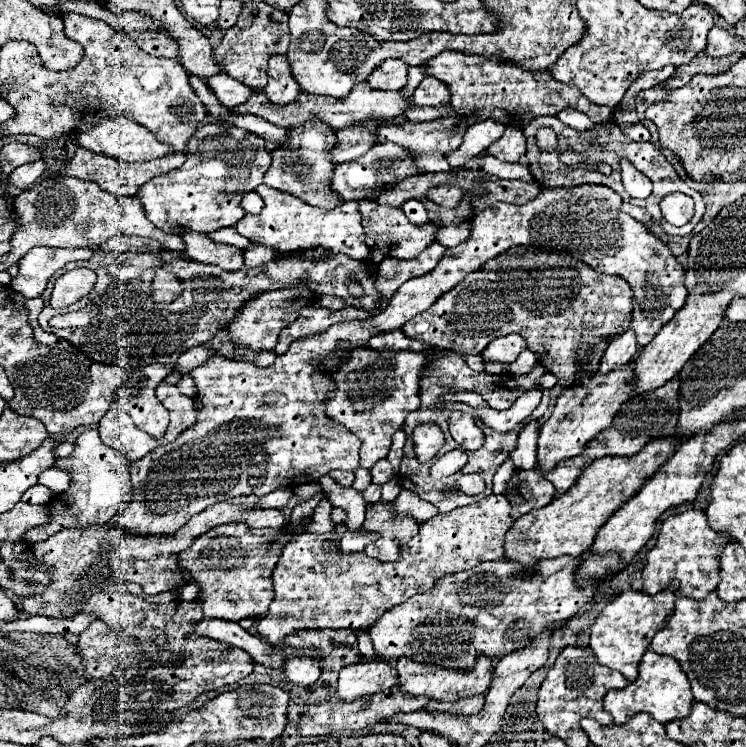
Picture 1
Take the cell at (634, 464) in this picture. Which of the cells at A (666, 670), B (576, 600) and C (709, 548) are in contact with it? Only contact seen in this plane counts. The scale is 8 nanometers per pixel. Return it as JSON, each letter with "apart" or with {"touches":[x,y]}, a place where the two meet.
{"A":"apart","B":{"touches":[542,559]},"C":"apart"}

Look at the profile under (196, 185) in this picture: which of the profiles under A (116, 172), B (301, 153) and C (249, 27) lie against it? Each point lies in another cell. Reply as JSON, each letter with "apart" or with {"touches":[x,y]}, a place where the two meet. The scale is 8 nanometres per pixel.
{"A":{"touches":[163,173]},"B":{"touches":[268,169]},"C":"apart"}

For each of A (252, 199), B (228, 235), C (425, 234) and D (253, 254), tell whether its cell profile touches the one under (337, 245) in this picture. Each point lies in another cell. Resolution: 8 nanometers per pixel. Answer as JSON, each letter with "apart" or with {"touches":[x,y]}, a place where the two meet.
{"A":{"touches":[263,204]},"B":{"touches":[242,235]},"C":{"touches":[363,227]},"D":{"touches":[265,246]}}

